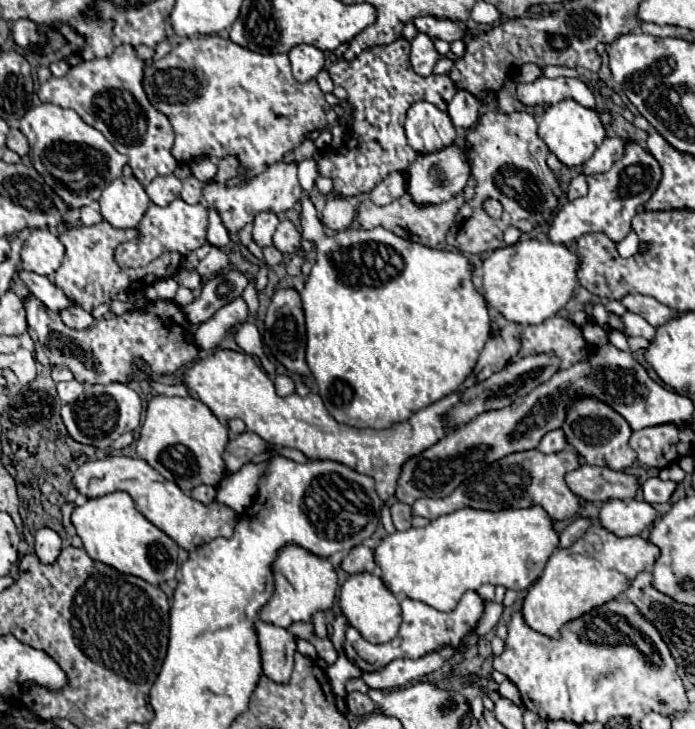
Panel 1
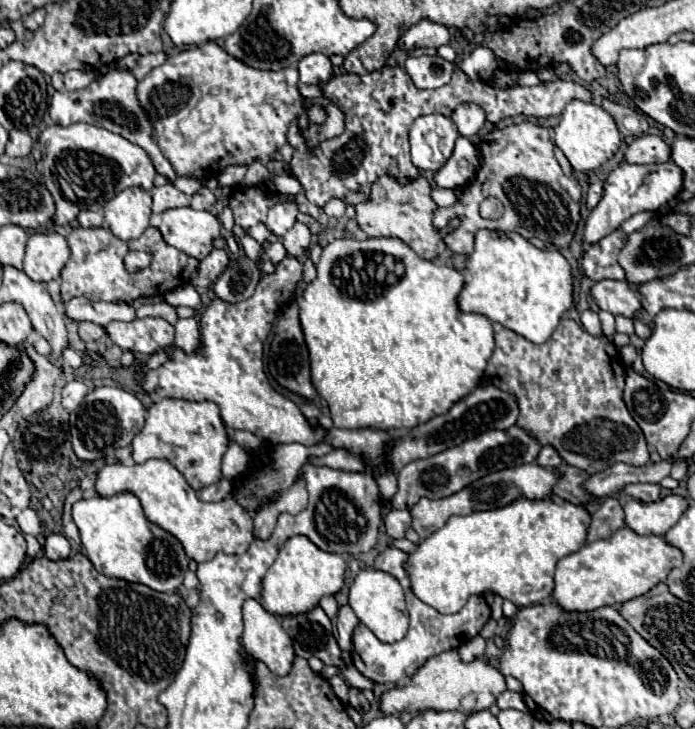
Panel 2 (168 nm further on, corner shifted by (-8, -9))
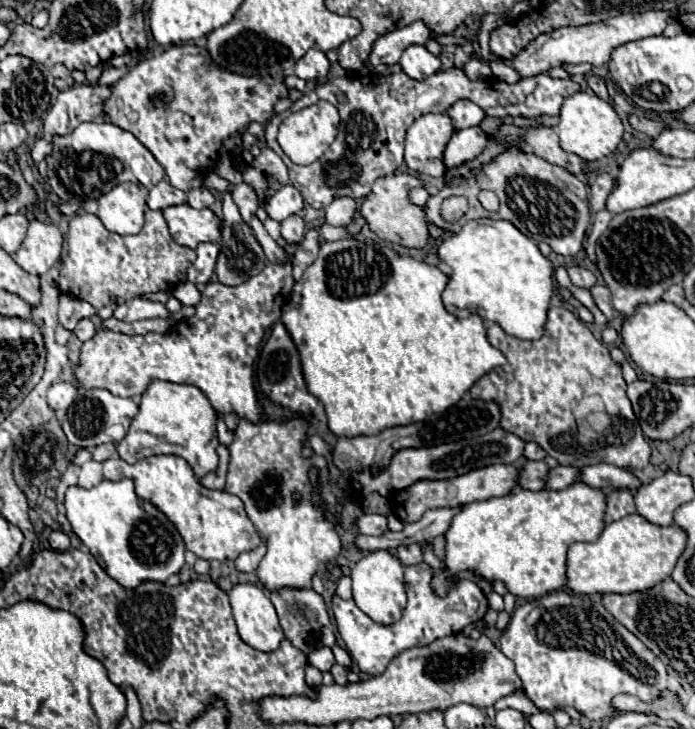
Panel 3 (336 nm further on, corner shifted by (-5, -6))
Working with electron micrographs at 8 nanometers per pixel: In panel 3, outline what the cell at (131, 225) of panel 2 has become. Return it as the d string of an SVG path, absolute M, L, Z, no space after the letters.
M120 183L100 195L98 217L104 227L118 235L136 235L144 225L148 189L136 183Z

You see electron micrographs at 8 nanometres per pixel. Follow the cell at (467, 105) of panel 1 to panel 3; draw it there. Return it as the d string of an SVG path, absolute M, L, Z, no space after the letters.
M462 99L462 101L456 101L450 109L448 109L448 115L452 119L452 125L454 129L468 129L468 127L474 127L474 125L480 125L480 121L484 119L484 111L468 101L468 99Z

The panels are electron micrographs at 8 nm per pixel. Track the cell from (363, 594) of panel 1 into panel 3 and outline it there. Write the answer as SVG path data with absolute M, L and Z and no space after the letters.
M374 551L362 557L352 569L352 589L356 605L376 623L392 625L400 619L406 607L406 593L404 593L404 565L396 555L390 551Z

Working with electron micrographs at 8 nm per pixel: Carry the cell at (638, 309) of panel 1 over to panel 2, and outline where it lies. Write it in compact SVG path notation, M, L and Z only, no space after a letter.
M595 282L591 288L591 296L601 310L621 314L631 320L639 318L649 328L655 326L655 322L647 316L645 308L641 306L639 296L627 282Z

